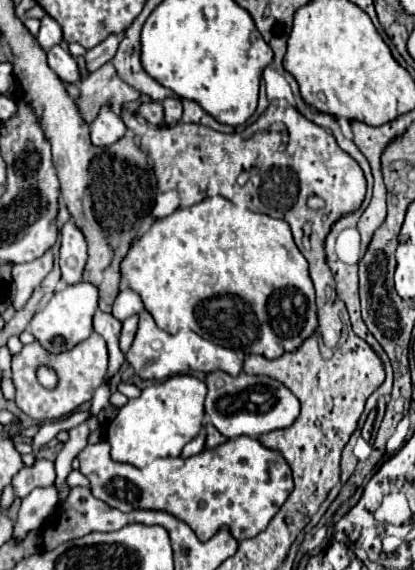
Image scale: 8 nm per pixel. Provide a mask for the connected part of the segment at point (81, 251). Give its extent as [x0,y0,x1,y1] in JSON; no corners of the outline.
[60,221,88,285]

